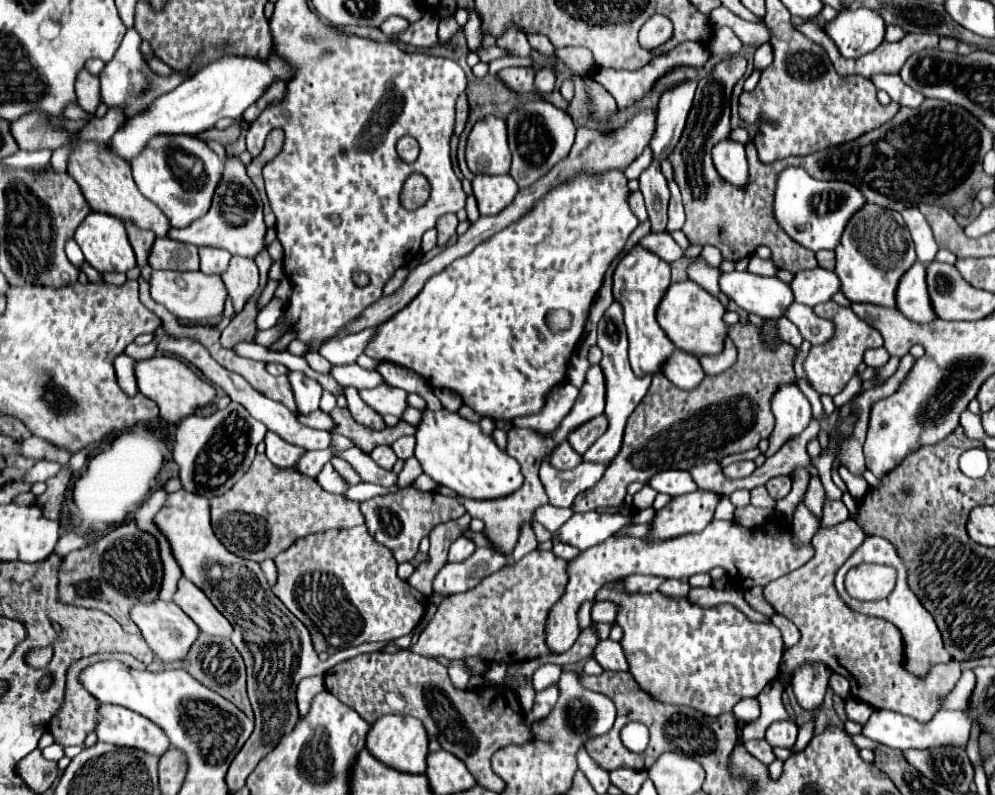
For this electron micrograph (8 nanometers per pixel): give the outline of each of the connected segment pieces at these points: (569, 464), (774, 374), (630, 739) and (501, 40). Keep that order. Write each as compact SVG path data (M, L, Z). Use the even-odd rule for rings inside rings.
M562 443L550 457L550 463L552 467L558 467L558 469L572 469L582 463L582 457L568 443Z
M736 323L728 335L732 335L738 349L736 363L720 375L704 377L696 391L682 391L662 373L654 375L648 395L644 395L628 419L620 455L616 455L616 461L608 465L600 483L582 491L574 499L574 513L620 505L626 497L626 487L632 481L646 483L652 475L666 469L688 471L706 461L720 461L726 455L756 449L762 439L770 437L774 427L770 399L776 393L776 387L794 383L796 375L792 361L796 349L788 343L780 343L776 351L766 349L764 343L760 343L758 327L752 323Z
M628 723L620 731L620 739L626 749L634 753L642 753L648 745L648 729L642 723Z
M508 25L508 29L504 31L504 35L500 35L496 39L496 43L500 47L512 51L512 55L516 55L516 57L530 55L530 43L528 43L526 35L520 31L520 27L516 27L516 25Z

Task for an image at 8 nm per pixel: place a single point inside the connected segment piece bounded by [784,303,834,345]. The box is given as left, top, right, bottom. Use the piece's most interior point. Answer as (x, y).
(813, 329)

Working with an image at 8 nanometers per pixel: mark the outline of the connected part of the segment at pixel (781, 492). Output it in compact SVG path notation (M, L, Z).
M778 475L778 477L772 477L768 483L766 483L766 489L768 493L774 497L774 499L782 499L784 495L788 495L792 487L792 481L788 475Z

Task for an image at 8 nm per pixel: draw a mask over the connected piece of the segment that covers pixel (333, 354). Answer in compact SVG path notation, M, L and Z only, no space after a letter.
M364 329L340 339L326 341L318 347L318 353L328 359L332 365L344 365L344 363L354 363L358 355L362 355L366 343L372 337L372 329Z

